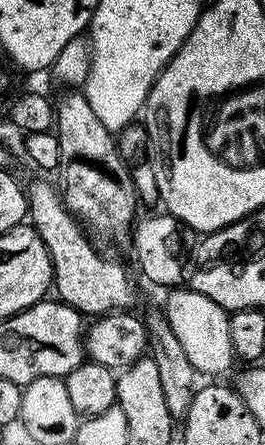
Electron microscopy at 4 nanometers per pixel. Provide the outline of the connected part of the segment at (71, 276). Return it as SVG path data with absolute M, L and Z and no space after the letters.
M39 183L29 191L29 223L40 235L52 261L53 291L62 302L87 317L98 317L116 309L131 309L135 287L131 275L115 259L106 259L89 238L84 226L67 211L58 190Z

